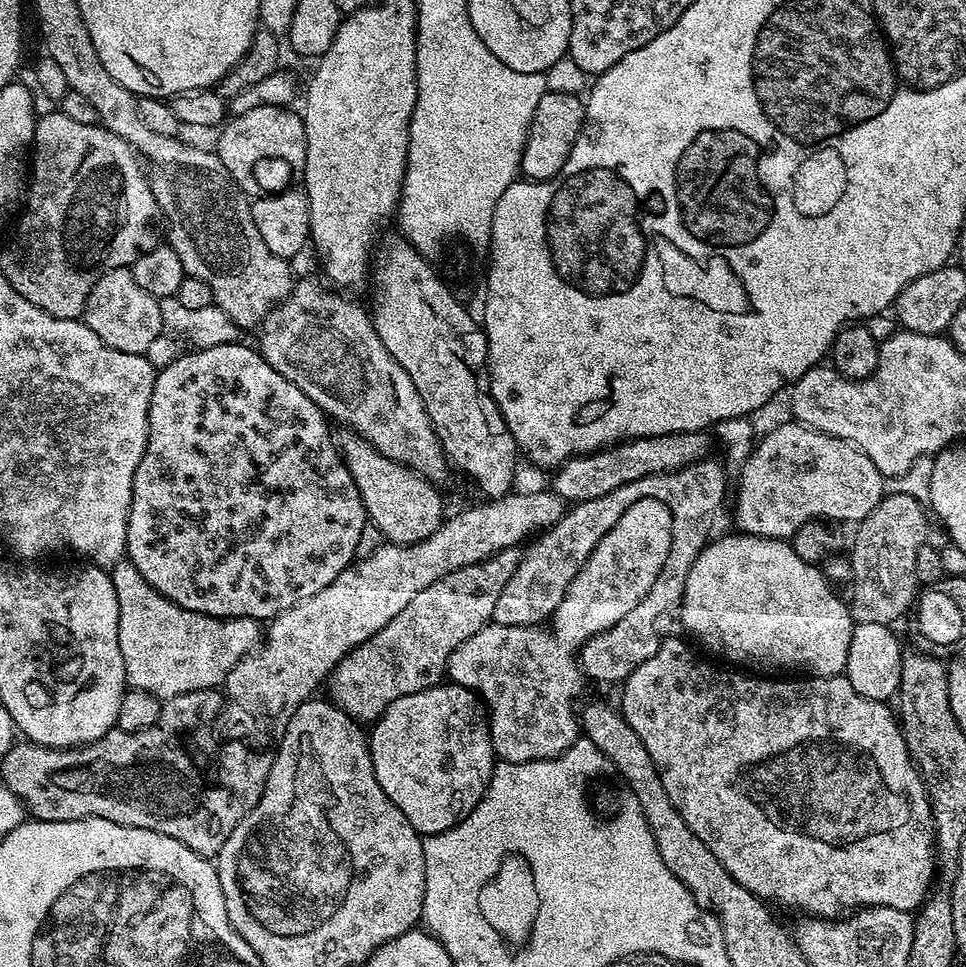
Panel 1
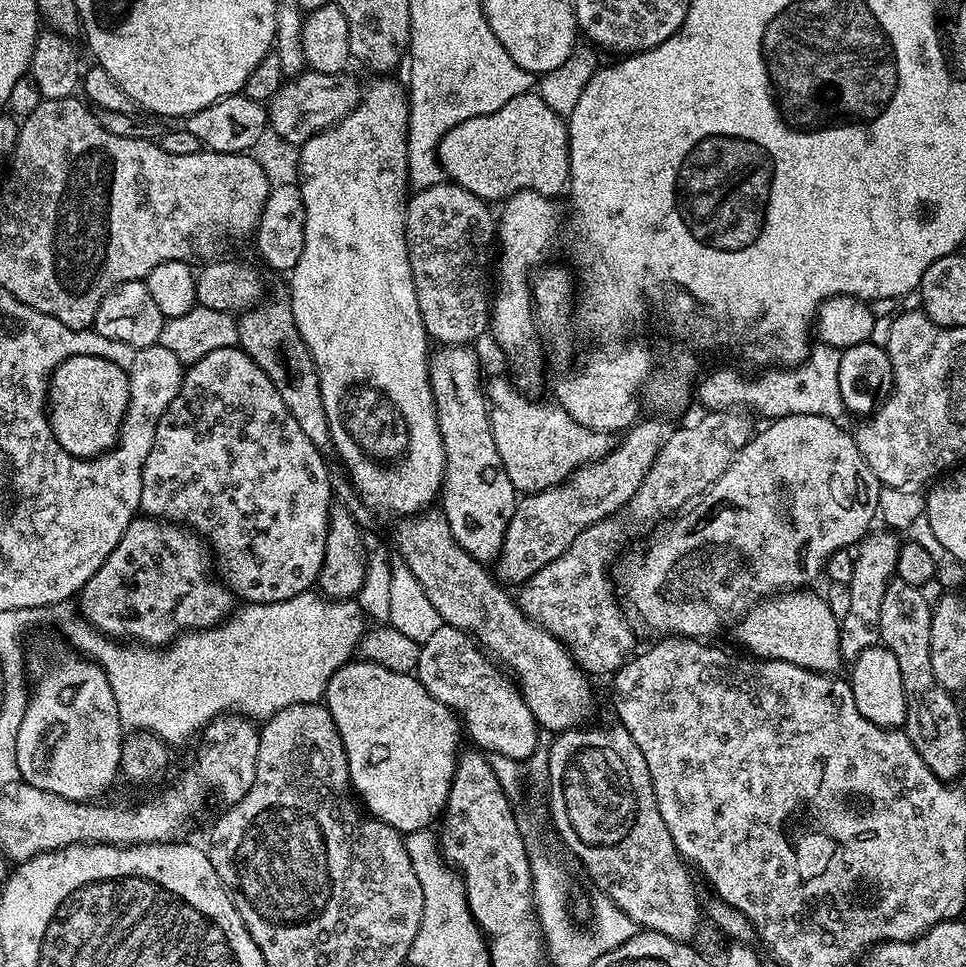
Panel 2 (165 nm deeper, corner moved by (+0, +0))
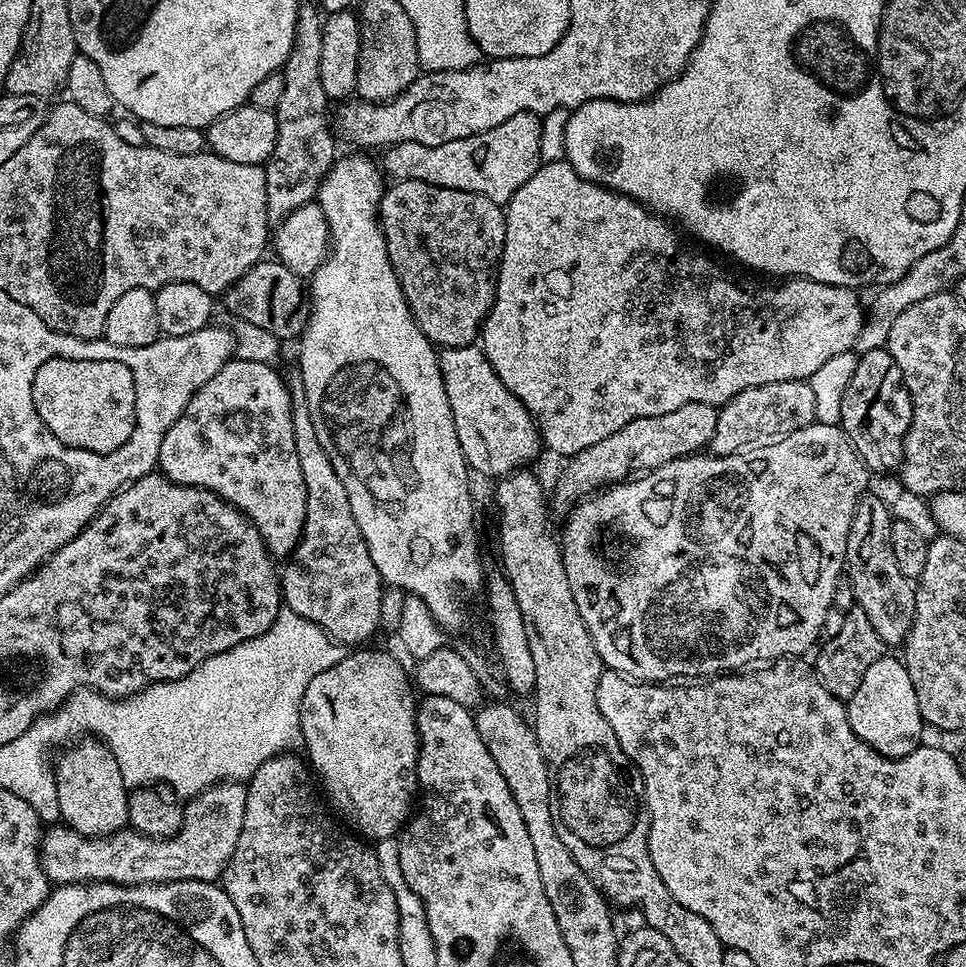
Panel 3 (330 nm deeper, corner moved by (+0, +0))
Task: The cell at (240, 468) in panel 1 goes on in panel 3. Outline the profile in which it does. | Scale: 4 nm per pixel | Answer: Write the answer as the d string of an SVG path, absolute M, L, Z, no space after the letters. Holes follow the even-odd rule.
M227 360L222 370L190 398L178 422L166 430L162 450L158 450L158 468L170 482L205 488L233 504L256 525L270 555L287 558L298 546L304 529L306 482L302 482L302 466L298 466L298 450L294 450L292 396L285 377L274 369L272 364L262 362Z

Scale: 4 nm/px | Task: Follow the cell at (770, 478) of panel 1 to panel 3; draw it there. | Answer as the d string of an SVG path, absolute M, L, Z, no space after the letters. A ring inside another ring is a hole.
M814 423L772 444L745 448L729 456L697 454L683 456L666 466L611 485L585 496L571 509L564 524L562 551L570 594L594 638L594 646L605 669L621 672L626 677L650 684L676 682L681 678L711 678L747 669L757 662L775 662L785 658L800 658L813 651L812 643L821 639L826 610L832 607L834 586L845 571L844 555L850 534L850 522L861 496L869 491L870 469L856 452L839 424Z

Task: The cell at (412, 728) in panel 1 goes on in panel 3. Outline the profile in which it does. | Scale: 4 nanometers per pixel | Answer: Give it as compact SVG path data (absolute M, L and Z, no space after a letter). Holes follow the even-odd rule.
M364 646L359 650L349 651L336 665L328 670L323 670L322 674L318 674L317 677L311 679L310 686L306 688L306 694L302 694L302 702L300 703L300 735L302 737L302 748L308 751L308 756L306 755L307 763L310 765L311 771L318 777L322 788L322 783L324 783L324 788L328 791L329 797L327 796L327 799L330 801L330 804L330 799L332 799L333 805L331 804L331 807L341 817L344 815L353 824L351 827L361 837L375 842L396 836L410 819L410 813L414 808L414 797L418 792L416 763L418 762L418 754L420 753L420 739L416 733L416 705L418 703L418 696L414 691L413 685L410 683L409 673L404 671L402 666L385 650L381 650L379 647L378 649L368 647L372 646Z

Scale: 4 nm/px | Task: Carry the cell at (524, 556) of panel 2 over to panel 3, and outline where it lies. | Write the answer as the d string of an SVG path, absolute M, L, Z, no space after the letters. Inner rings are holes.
M686 402L686 406L670 410L670 414L634 418L634 422L626 422L622 430L614 430L610 438L602 438L602 442L586 446L586 450L565 463L568 465L556 484L556 500L572 506L581 498L619 484L633 474L653 472L658 466L666 466L666 462L674 462L683 456L695 456L711 445L714 430L718 430L718 408L706 402Z

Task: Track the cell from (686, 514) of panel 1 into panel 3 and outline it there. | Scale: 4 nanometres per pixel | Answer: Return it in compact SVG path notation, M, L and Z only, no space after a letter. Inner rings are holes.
M787 380L786 382L766 382L766 386L750 386L742 390L742 394L734 394L732 400L719 405L718 430L714 430L710 452L714 456L729 456L735 452L742 452L745 448L772 444L776 440L786 438L786 434L794 434L794 430L802 430L814 423L817 423L814 390L809 381Z

